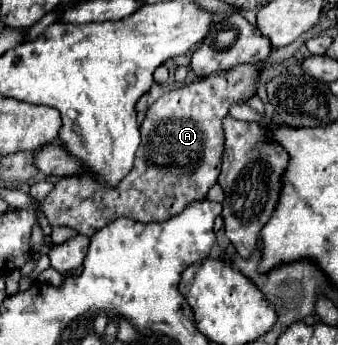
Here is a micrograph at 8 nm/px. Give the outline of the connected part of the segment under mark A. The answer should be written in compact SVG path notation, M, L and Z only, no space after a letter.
M242 64L166 92L148 108L140 126L142 142L136 150L134 166L116 190L102 190L90 176L60 178L46 198L36 200L38 210L46 214L52 226L70 226L90 238L120 216L138 222L160 222L180 214L188 204L204 200L220 174L222 120L230 106L256 94L258 78L256 66Z

